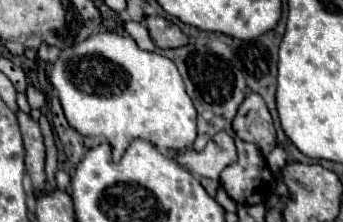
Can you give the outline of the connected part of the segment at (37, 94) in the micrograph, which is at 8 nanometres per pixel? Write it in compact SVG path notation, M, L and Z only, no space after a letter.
M29 87L29 89L27 89L27 101L29 101L31 109L41 109L41 107L45 105L43 93L41 93L39 89L35 89L35 87Z

